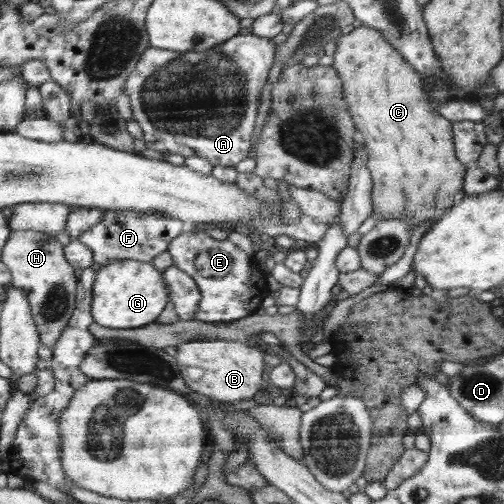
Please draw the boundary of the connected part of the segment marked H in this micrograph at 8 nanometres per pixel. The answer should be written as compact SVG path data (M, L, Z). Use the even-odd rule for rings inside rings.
M22 230L12 234L2 256L12 271L13 286L24 289L33 304L33 314L41 331L43 344L54 349L65 336L74 314L78 310L77 292L81 279L78 270L66 256L66 246L53 233L38 230Z

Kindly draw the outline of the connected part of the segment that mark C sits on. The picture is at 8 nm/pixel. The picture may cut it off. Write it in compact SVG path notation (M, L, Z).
M361 25L350 33L340 35L336 38L336 52L333 54L332 67L337 70L338 77L344 80L342 90L344 90L345 100L350 98L350 110L354 110L354 122L358 122L358 132L366 140L366 150L368 151L368 160L366 168L370 171L372 177L372 211L380 214L381 220L389 218L398 218L401 222L410 225L410 230L415 229L419 224L430 220L431 224L436 223L442 215L452 206L452 200L456 192L462 190L462 180L464 180L464 163L457 158L456 144L452 144L452 128L450 128L450 119L445 116L438 116L432 104L428 102L428 96L424 92L424 86L420 82L418 71L414 72L414 67L398 52L398 50L384 37L378 29L368 25Z

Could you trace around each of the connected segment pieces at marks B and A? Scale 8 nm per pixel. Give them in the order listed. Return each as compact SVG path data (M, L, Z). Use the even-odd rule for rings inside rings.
M197 340L180 346L176 358L180 360L179 366L184 375L192 366L204 368L205 374L200 380L190 380L186 376L187 386L196 393L201 393L211 399L226 403L248 400L262 386L262 372L264 372L262 358L264 356L258 348L252 348L250 343L232 340Z
M243 32L218 48L204 52L176 52L150 47L136 66L126 84L134 111L144 127L146 146L160 152L181 154L185 158L202 156L213 166L236 166L250 152L250 136L254 130L254 118L260 104L260 92L268 78L274 60L274 42L251 32Z

